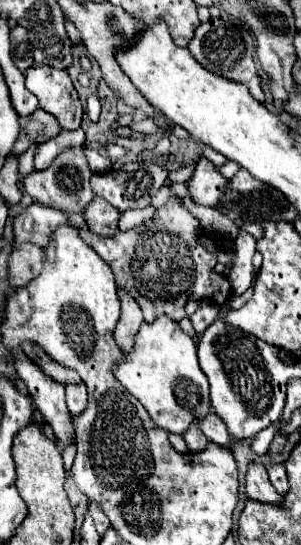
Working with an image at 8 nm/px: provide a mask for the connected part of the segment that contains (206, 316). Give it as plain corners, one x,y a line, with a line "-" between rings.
201,301
199,303
199,309
191,315
191,321
193,321
193,327
195,331
205,331
205,327
209,323
213,323
213,319
219,315
219,305
215,303
209,303
209,301

